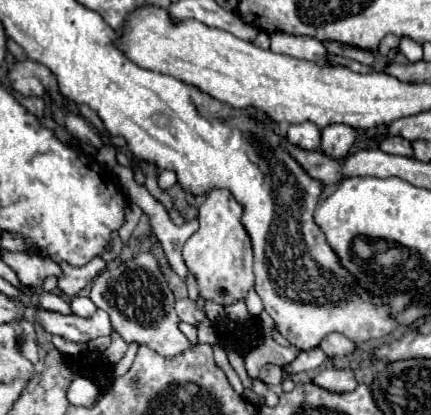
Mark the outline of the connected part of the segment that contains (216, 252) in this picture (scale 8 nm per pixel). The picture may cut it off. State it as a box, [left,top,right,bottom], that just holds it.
[182,189,254,307]

